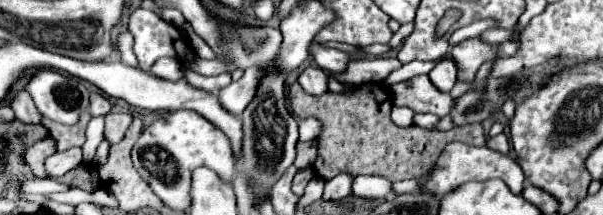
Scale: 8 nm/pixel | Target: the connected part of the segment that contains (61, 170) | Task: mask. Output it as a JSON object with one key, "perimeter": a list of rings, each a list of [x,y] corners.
{"perimeter":[[[73,147],[63,153],[57,151],[45,159],[45,173],[47,173],[47,177],[63,177],[67,171],[75,169],[81,161],[83,161],[81,147]]]}

